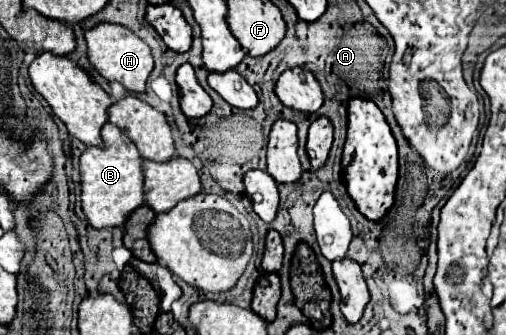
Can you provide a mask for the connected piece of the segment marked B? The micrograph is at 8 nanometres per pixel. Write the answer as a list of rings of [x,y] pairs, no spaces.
[[[106,123],[102,127],[102,147],[88,147],[82,155],[80,155],[80,187],[82,187],[82,211],[88,219],[88,223],[94,229],[102,229],[102,227],[122,227],[126,217],[138,207],[144,205],[144,193],[142,193],[142,157],[136,149],[136,145],[124,135],[124,131],[120,131],[118,127],[114,127],[112,123]]]

